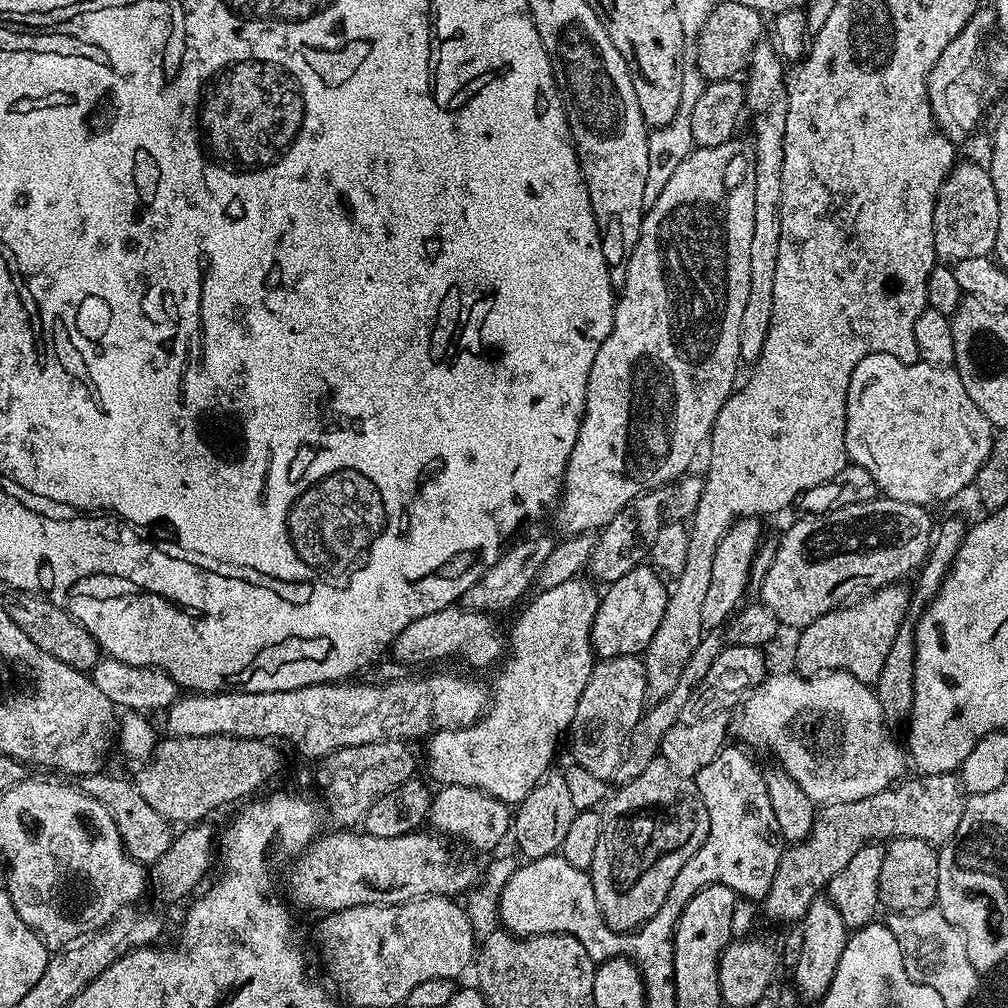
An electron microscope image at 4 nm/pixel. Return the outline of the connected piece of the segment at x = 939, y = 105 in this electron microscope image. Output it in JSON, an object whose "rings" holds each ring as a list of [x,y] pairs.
{"rings":[[[991,7],[977,8],[970,22],[966,22],[966,26],[952,39],[950,46],[942,50],[938,62],[934,62],[928,75],[928,105],[932,116],[936,119],[937,129],[953,142],[966,139],[980,124],[980,115],[984,112],[984,91],[988,88],[989,80],[982,56],[980,60],[980,47],[983,46],[988,31],[996,27],[996,14]]]}

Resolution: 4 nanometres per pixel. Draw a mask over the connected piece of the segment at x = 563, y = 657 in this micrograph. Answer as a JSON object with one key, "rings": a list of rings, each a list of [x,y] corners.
{"rings":[[[577,578],[570,582],[562,582],[562,586],[554,586],[553,588],[537,591],[535,595],[523,605],[523,608],[525,607],[524,613],[517,618],[516,625],[513,626],[512,632],[510,628],[510,635],[506,640],[506,655],[499,661],[498,667],[495,669],[495,672],[497,672],[496,677],[492,680],[493,692],[490,692],[490,707],[485,711],[483,717],[477,720],[475,724],[469,724],[467,728],[442,728],[440,731],[433,732],[427,737],[428,772],[437,780],[437,785],[453,784],[454,786],[470,786],[471,788],[482,790],[494,798],[498,798],[503,804],[518,806],[524,801],[526,794],[530,794],[530,790],[534,790],[536,785],[539,784],[545,776],[549,775],[551,768],[548,767],[551,766],[552,759],[556,756],[556,747],[559,746],[560,739],[562,739],[563,736],[565,739],[566,733],[571,729],[574,710],[578,710],[578,698],[582,698],[582,690],[586,690],[586,682],[592,673],[594,663],[594,653],[592,651],[592,623],[594,622],[594,614],[598,614],[600,598],[601,593],[598,591],[597,585],[593,583],[591,579]]]}

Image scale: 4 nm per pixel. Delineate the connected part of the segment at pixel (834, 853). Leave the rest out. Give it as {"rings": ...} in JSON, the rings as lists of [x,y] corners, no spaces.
{"rings":[[[943,772],[942,774],[916,774],[913,780],[905,779],[895,786],[882,790],[878,794],[870,794],[870,798],[858,798],[858,802],[838,802],[825,804],[816,813],[816,821],[805,840],[797,840],[785,847],[780,855],[778,870],[774,874],[774,882],[764,895],[762,908],[768,911],[772,920],[803,921],[806,910],[816,901],[816,897],[827,889],[828,883],[849,864],[850,858],[858,854],[858,850],[867,844],[887,842],[898,838],[918,838],[933,846],[942,846],[958,830],[958,822],[962,822],[966,793],[960,787],[959,775]]]}

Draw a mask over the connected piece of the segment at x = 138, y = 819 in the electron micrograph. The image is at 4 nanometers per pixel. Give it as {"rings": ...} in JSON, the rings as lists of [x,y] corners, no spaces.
{"rings":[[[102,771],[83,777],[84,792],[90,794],[90,798],[102,802],[106,810],[110,810],[120,831],[124,849],[128,851],[129,856],[138,864],[151,866],[158,858],[162,858],[162,854],[166,854],[166,850],[170,850],[174,839],[173,825],[165,816],[158,814],[158,810],[154,810],[154,806],[150,806],[146,798],[142,798],[142,794],[138,794],[135,783],[131,779],[123,780],[120,776],[108,775],[107,771]]]}

